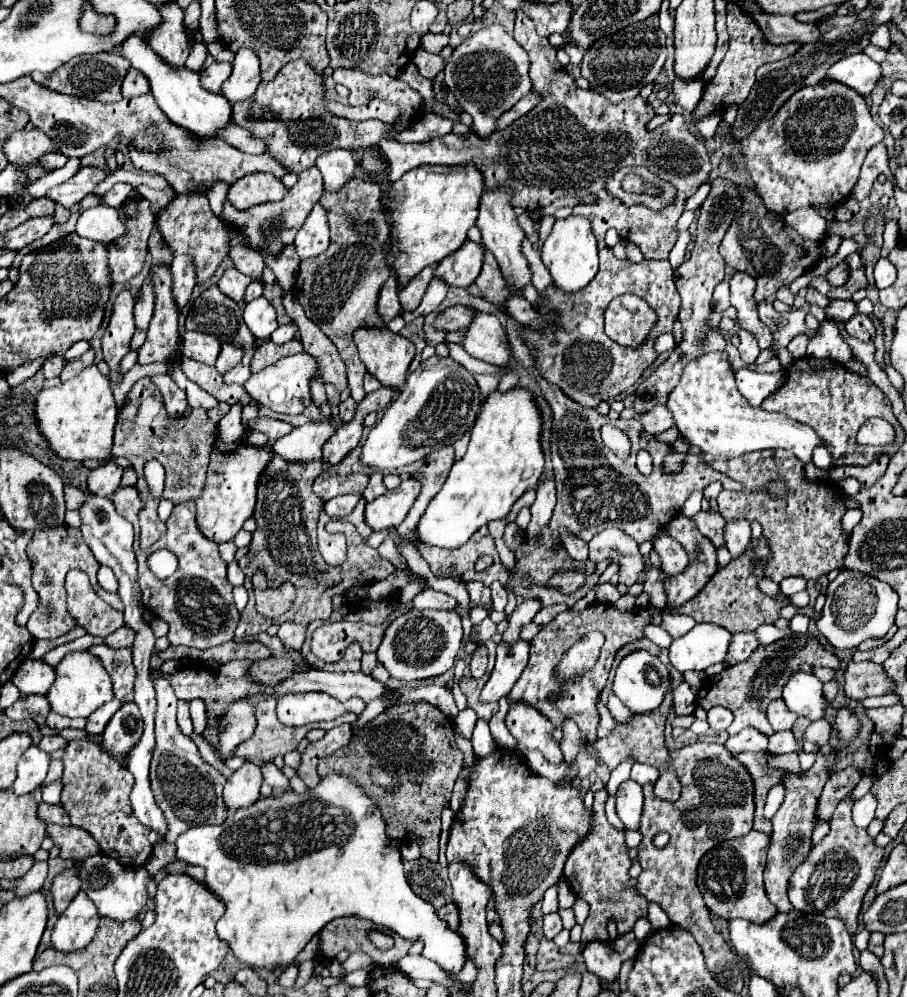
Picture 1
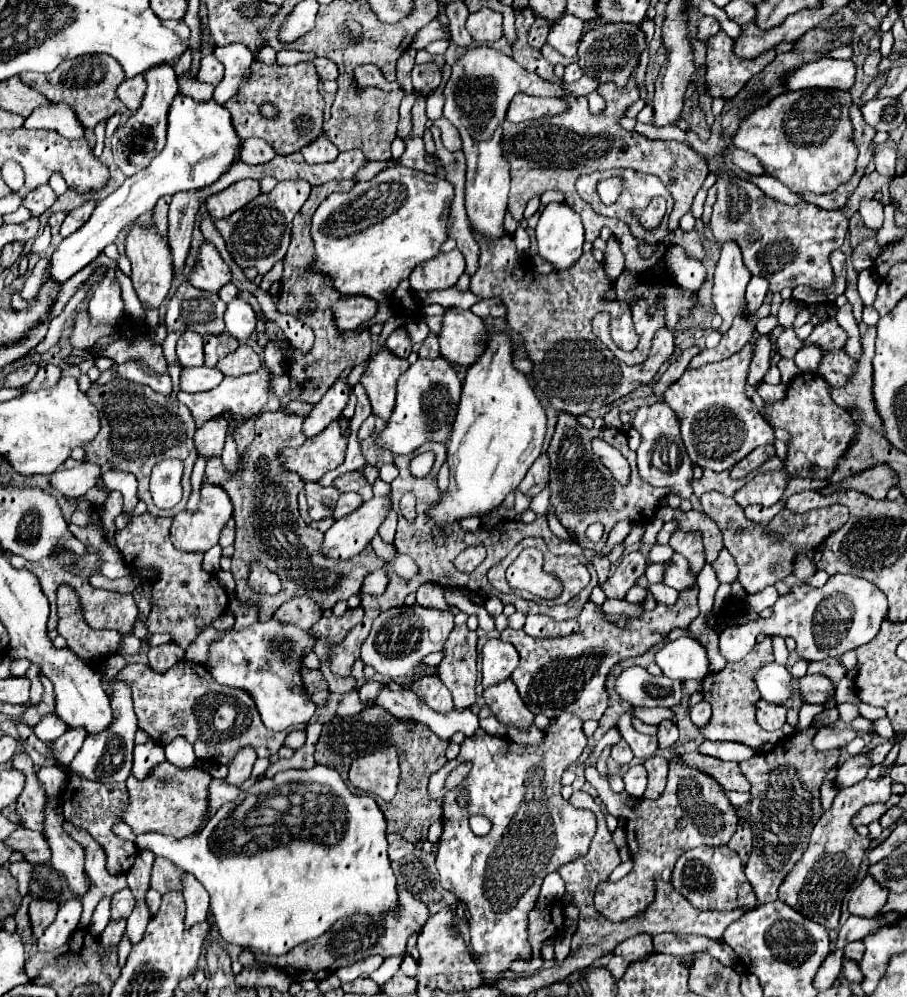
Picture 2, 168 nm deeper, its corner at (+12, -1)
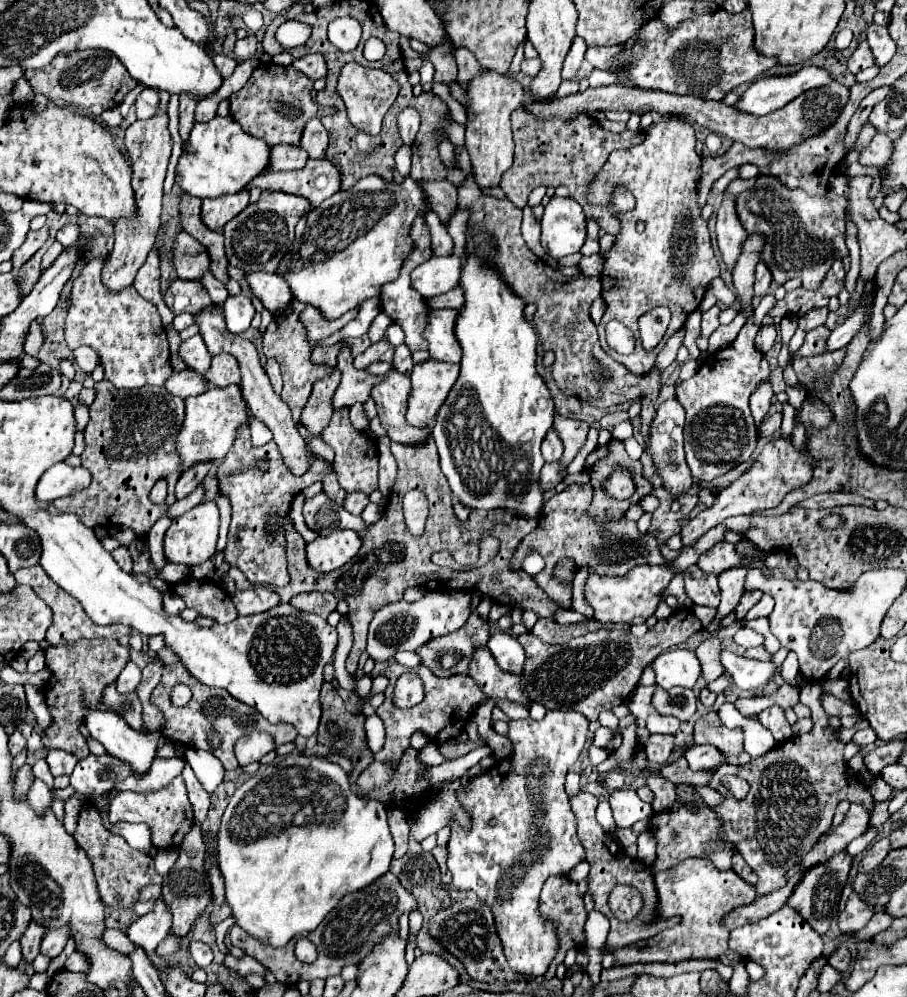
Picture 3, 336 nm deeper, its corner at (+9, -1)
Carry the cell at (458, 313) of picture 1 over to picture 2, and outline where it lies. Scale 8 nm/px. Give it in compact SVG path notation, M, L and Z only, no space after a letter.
M398 327L396 331L392 331L386 341L386 349L396 353L398 357L408 357L408 351L412 349L412 339L410 339L408 331L404 327Z

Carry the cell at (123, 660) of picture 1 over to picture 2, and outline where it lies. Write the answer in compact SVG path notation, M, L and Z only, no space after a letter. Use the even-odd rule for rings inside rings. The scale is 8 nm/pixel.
M182 659L172 665L168 671L158 673L150 665L130 663L116 673L108 687L108 695L114 695L114 685L124 681L132 689L134 713L138 717L138 727L146 731L154 741L166 745L174 737L186 737L196 753L196 759L206 763L222 763L228 765L236 753L244 747L252 747L258 757L272 757L284 745L288 731L270 731L260 721L256 703L252 695L244 689L220 685L212 679L210 671L204 665ZM240 703L240 729L234 729Z

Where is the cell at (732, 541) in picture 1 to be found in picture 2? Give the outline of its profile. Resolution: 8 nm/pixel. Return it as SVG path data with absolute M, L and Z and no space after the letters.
M722 549L718 559L712 565L714 565L714 571L716 571L720 583L734 583L736 581L738 567L736 567L736 559L732 557L732 553L728 549Z

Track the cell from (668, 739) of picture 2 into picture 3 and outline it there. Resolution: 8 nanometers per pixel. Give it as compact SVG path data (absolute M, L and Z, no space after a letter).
M651 735L645 743L645 753L647 753L647 759L651 763L657 763L657 765L665 765L671 751L673 751L673 741L675 737L673 735Z

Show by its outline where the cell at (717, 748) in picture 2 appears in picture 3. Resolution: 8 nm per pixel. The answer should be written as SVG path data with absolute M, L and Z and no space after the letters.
M693 745L687 749L685 759L693 771L707 771L707 769L717 767L723 761L723 755L719 755L719 751L715 751L715 747Z

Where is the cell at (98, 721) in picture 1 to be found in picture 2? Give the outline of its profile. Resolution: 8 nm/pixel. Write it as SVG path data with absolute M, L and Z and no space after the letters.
M70 727L62 737L58 737L56 741L54 741L54 757L60 761L60 763L64 763L64 765L68 765L68 763L72 763L72 759L74 759L74 755L80 751L80 747L82 747L82 743L84 743L84 739L86 739L86 729L84 727Z

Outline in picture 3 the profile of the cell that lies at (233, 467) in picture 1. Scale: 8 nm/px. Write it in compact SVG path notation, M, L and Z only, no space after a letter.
M213 501L199 503L179 519L171 523L171 527L165 533L165 559L169 563L183 563L187 567L201 565L203 561L211 559L217 545L217 531L219 531L219 509Z

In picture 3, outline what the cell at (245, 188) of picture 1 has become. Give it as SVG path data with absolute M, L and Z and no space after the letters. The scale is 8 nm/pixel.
M239 191L235 195L221 195L217 199L203 199L201 221L211 231L221 231L227 221L239 215L249 205L249 191Z

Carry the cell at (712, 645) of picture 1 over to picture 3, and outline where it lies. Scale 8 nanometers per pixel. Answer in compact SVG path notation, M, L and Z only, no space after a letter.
M679 647L661 653L651 663L651 669L655 671L655 683L663 689L671 689L677 685L691 689L701 673L701 665L695 653Z

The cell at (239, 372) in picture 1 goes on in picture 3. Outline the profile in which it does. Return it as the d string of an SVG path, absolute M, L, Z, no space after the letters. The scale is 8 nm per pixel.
M183 371L183 373L171 373L171 377L165 381L165 389L171 395L177 395L181 399L205 393L209 383L199 375L197 371Z

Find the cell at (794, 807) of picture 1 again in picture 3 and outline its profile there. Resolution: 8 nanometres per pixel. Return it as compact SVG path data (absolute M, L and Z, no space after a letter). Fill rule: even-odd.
M805 683L801 689L801 703L811 709L815 721L809 733L791 737L747 765L723 765L707 783L723 795L723 801L713 807L721 823L717 839L741 853L745 863L759 875L755 885L757 897L783 887L785 871L799 865L803 855L807 855L817 839L831 827L839 801L847 799L851 803L861 803L867 811L875 807L869 789L861 785L857 775L849 769L843 757L843 745L827 729L829 717L819 703L821 693L823 689L819 683ZM725 775L737 775L749 781L751 789L743 801L733 799L733 795L721 787L719 781Z

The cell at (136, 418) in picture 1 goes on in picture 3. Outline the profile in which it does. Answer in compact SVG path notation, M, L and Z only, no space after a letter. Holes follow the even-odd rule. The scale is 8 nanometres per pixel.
M103 379L101 383L95 383L95 401L89 407L89 415L81 465L91 473L91 485L75 495L55 499L53 505L63 513L77 513L91 529L129 527L137 537L145 537L163 511L177 501L174 490L181 471L173 445L183 423L185 401L167 395L163 387L119 391ZM159 479L165 479L168 487L168 497L163 505L149 501L149 491Z

